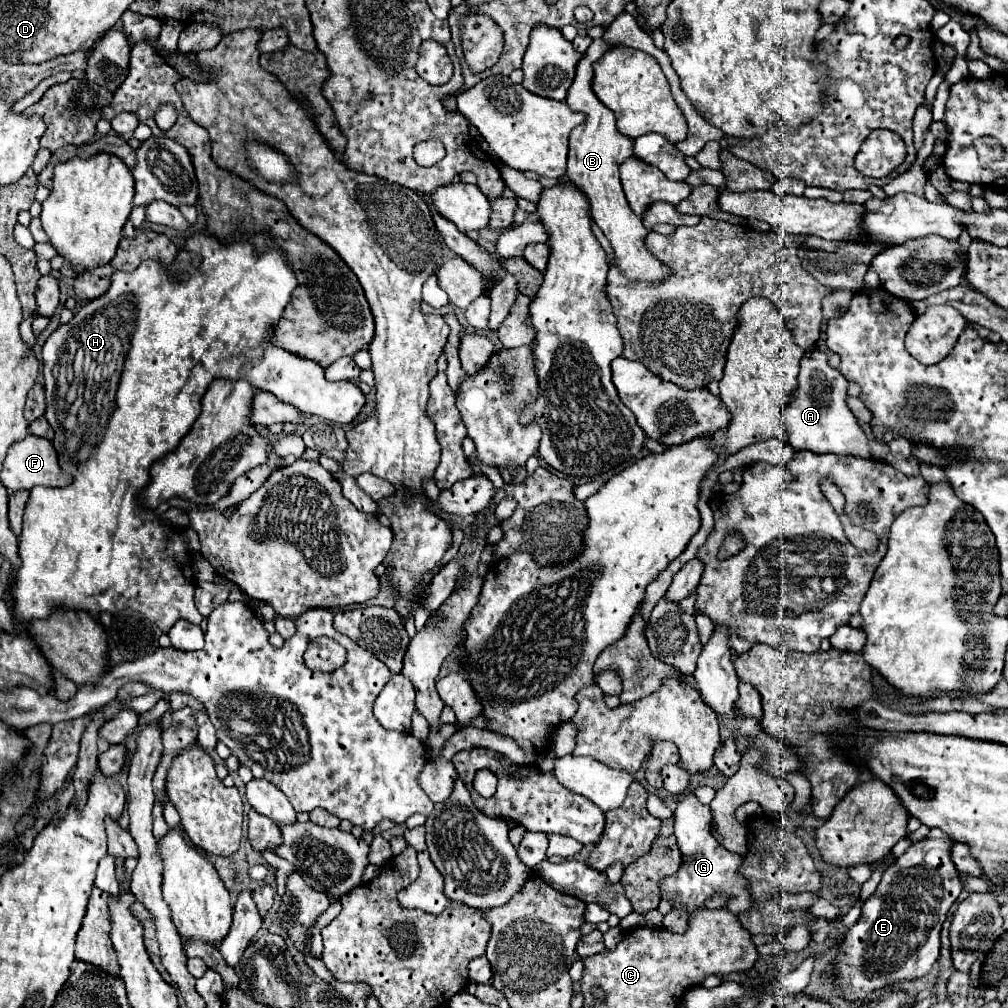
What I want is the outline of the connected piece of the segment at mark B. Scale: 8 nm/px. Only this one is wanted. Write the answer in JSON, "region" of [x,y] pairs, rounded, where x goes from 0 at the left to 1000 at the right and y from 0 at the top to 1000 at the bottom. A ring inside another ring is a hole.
{"region":[[[598,38],[588,40],[578,58],[572,62],[572,71],[566,87],[563,89],[563,105],[568,111],[582,113],[580,121],[568,127],[564,135],[564,161],[563,161],[563,177],[572,183],[586,202],[586,212],[590,222],[598,228],[598,232],[604,236],[610,254],[614,258],[614,266],[624,278],[640,278],[650,280],[654,276],[662,274],[662,266],[654,262],[638,244],[638,236],[642,234],[642,226],[638,224],[636,216],[632,216],[630,210],[626,210],[624,200],[620,198],[616,181],[614,181],[614,163],[618,157],[624,157],[628,153],[628,139],[620,133],[616,133],[610,125],[610,113],[598,105],[598,101],[588,93],[588,62],[596,58],[606,48],[604,42]]]}

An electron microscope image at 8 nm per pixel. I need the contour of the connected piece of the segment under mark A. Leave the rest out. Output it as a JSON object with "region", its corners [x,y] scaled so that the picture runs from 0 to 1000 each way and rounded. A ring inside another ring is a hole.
{"region":[[[801,347],[795,355],[793,383],[777,409],[779,423],[783,427],[785,442],[789,446],[805,446],[809,450],[840,450],[850,454],[864,454],[864,440],[850,415],[840,403],[840,375],[822,363],[816,347]]]}

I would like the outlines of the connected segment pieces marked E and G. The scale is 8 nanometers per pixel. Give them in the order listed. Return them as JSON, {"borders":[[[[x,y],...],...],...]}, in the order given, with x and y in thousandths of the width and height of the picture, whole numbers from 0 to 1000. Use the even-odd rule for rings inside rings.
{"borders":[[[[924,821],[920,831],[908,835],[908,839],[878,863],[868,887],[858,893],[852,913],[830,942],[830,988],[856,994],[864,982],[892,972],[906,972],[924,962],[934,942],[934,919],[955,881],[953,869],[943,855],[943,839],[945,833],[936,823]]],[[[688,788],[680,790],[670,804],[670,829],[678,847],[678,857],[668,869],[660,869],[654,875],[656,889],[666,897],[666,901],[678,901],[682,909],[686,909],[689,903],[697,903],[699,895],[711,885],[717,885],[721,889],[719,903],[729,909],[735,909],[747,901],[745,879],[733,865],[737,849],[723,845],[709,833],[705,827],[705,804],[703,800],[697,800]]]]}

